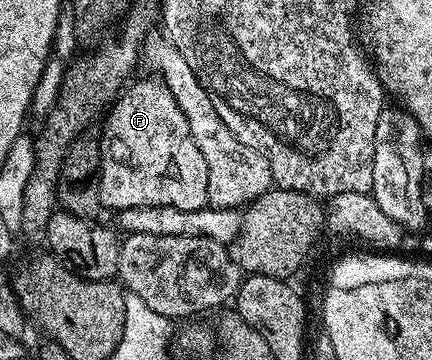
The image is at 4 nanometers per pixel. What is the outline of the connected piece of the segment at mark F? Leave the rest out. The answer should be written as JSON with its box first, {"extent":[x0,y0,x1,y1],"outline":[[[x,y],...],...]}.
{"extent":[98,81,209,211],"outline":[[[137,81],[124,88],[106,114],[107,122],[103,125],[99,143],[101,163],[98,182],[102,204],[106,208],[108,205],[112,211],[146,205],[172,205],[181,211],[208,208],[209,167],[205,163],[205,155],[201,155],[201,147],[197,147],[189,131],[189,123],[181,107],[175,102],[175,96],[171,94],[166,84]]]}

